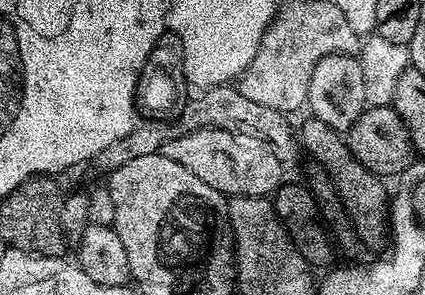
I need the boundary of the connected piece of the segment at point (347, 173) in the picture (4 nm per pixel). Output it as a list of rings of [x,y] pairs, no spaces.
[[[314,116],[307,118],[301,129],[298,129],[299,144],[312,156],[311,160],[326,170],[342,203],[346,207],[348,217],[356,229],[356,236],[361,242],[368,245],[380,245],[389,240],[389,204],[390,190],[384,185],[385,182],[371,173],[359,159],[353,155],[347,140],[342,136],[341,130],[332,129],[322,119]]]

